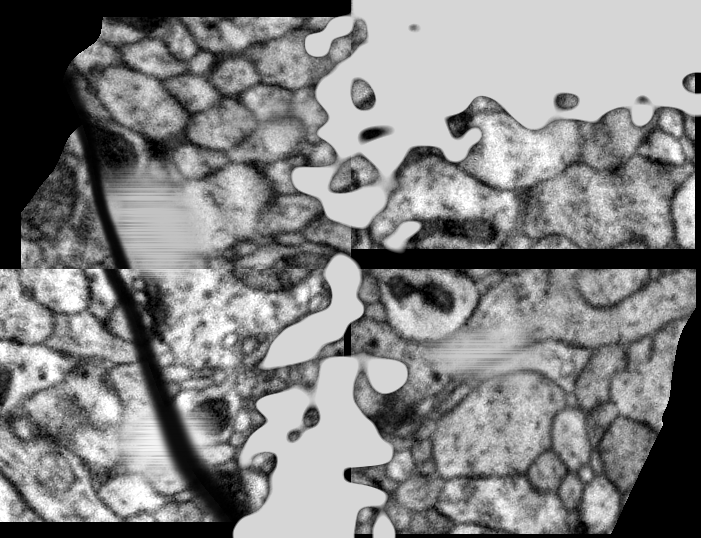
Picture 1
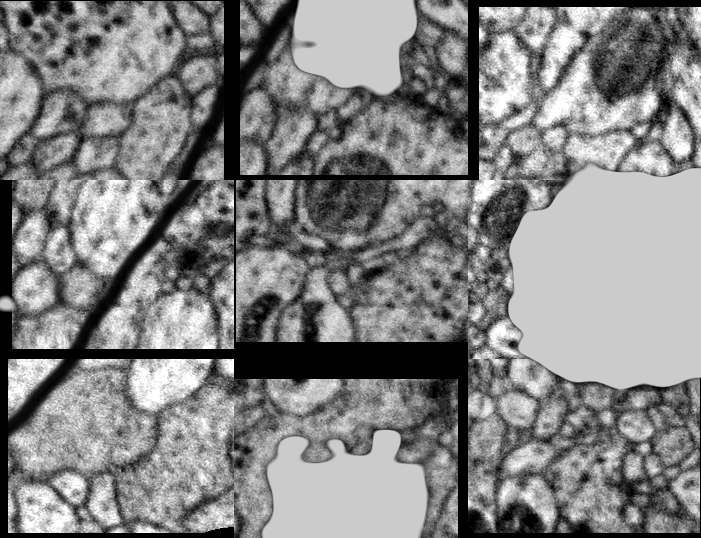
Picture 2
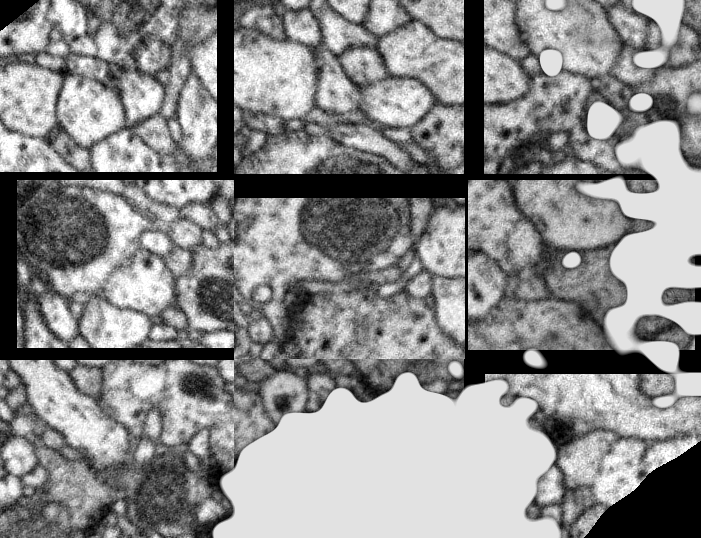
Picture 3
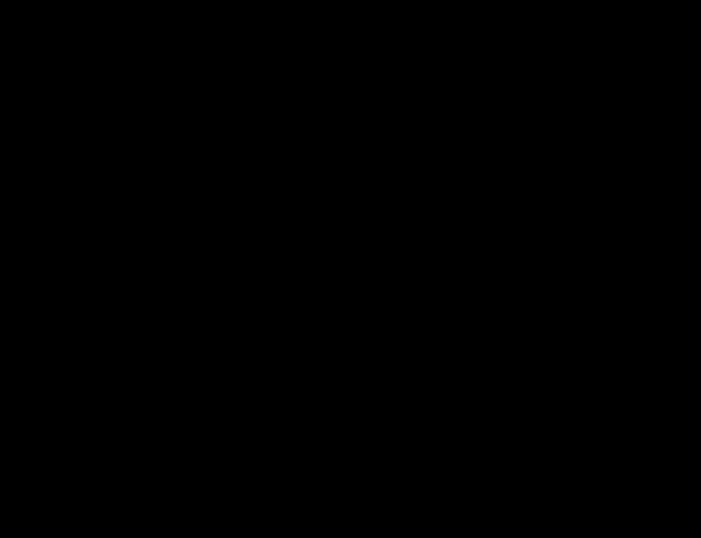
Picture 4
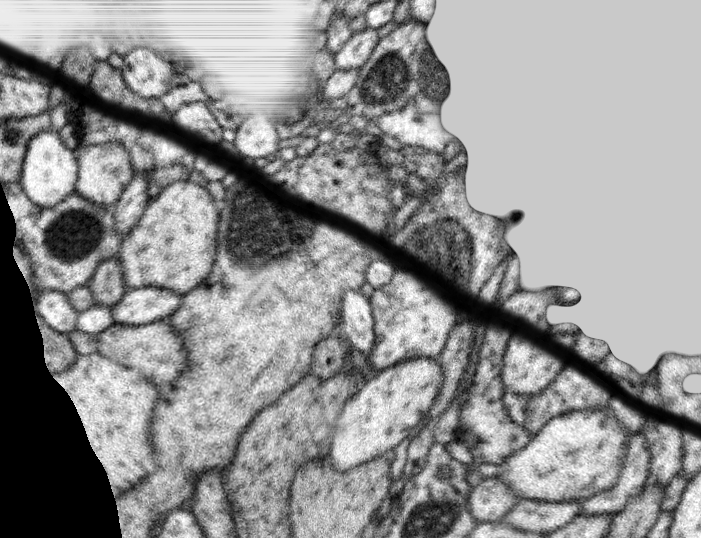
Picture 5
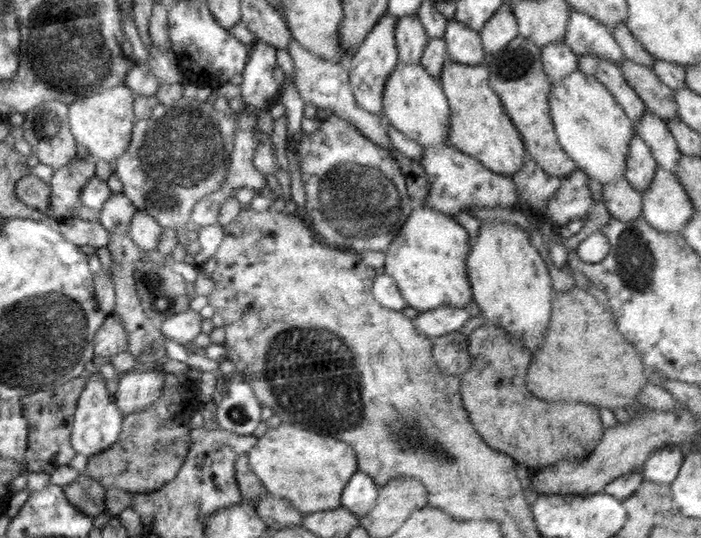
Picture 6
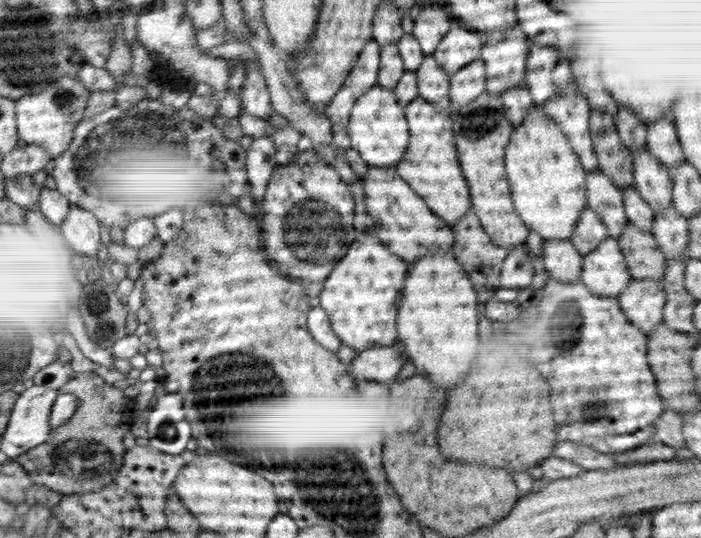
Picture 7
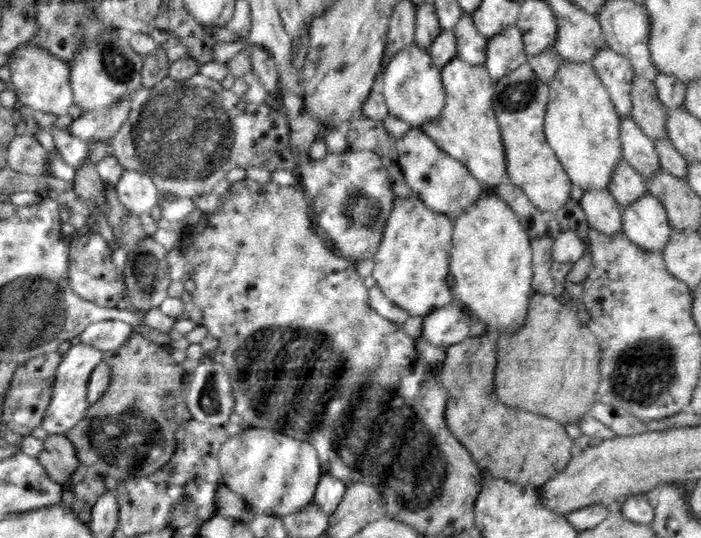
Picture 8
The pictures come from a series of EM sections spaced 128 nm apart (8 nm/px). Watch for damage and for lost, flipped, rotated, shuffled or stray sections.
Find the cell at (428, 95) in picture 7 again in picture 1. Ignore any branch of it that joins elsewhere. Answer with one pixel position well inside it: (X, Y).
(268, 102)

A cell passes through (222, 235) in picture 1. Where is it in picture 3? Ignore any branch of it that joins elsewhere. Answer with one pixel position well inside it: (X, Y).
(258, 74)

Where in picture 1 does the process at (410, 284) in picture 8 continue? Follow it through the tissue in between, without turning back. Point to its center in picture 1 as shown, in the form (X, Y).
(431, 203)

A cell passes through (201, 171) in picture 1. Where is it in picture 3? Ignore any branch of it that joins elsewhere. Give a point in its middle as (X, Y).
(301, 26)

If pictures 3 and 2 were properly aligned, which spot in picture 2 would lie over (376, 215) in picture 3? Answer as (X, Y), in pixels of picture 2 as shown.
(322, 196)

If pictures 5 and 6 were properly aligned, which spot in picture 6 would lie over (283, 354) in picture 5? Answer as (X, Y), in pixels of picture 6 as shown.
(438, 411)

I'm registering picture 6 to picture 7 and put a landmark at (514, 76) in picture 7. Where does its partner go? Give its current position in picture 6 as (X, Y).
(540, 19)

